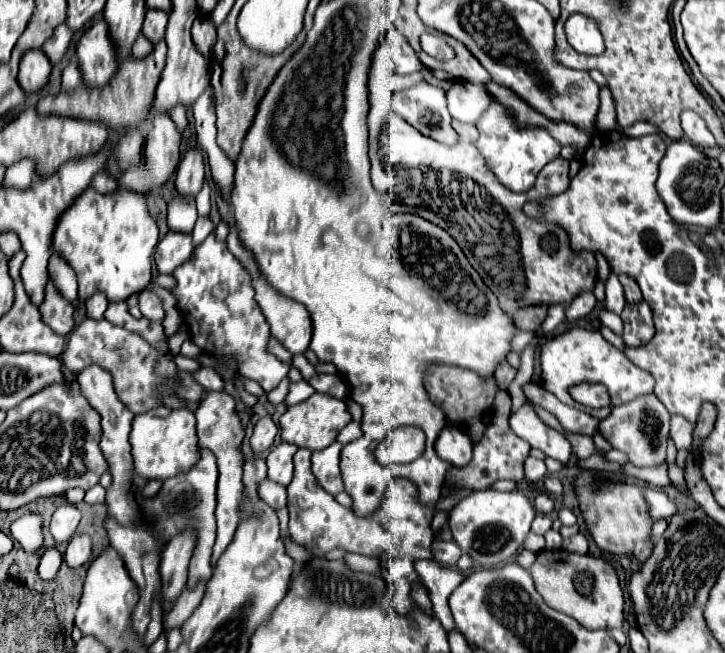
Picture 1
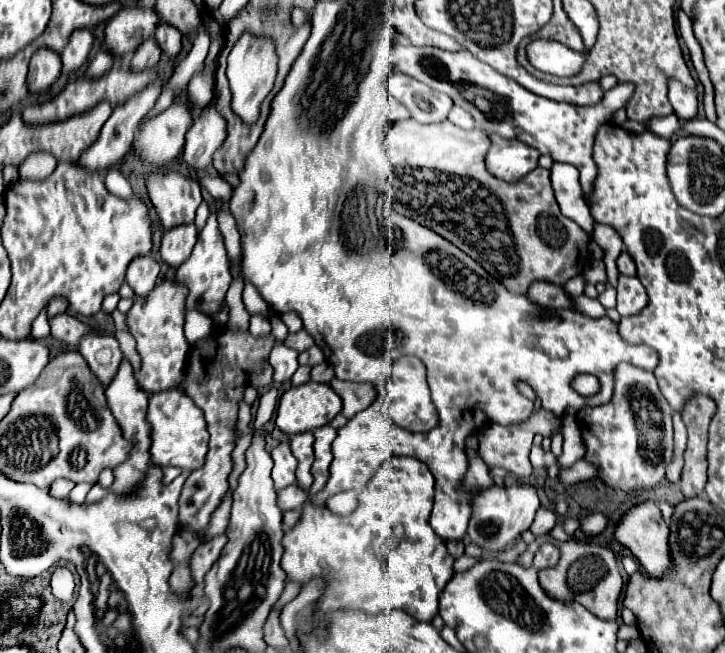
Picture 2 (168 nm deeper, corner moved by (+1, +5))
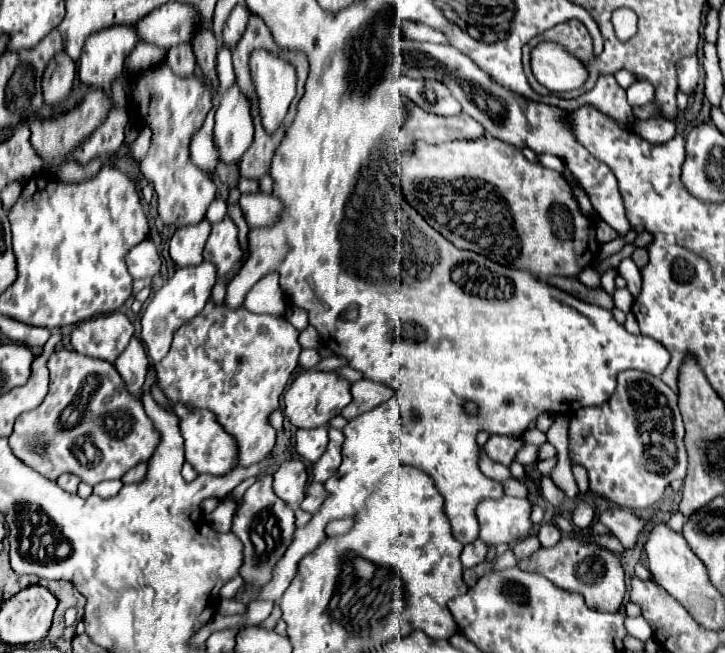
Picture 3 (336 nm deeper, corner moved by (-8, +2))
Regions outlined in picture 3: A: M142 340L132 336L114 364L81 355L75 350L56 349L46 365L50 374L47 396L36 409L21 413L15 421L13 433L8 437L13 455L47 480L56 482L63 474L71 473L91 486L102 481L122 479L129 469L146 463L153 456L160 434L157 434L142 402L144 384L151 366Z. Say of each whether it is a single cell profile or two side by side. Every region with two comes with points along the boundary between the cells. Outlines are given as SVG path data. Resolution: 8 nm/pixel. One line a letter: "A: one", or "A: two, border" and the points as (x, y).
A: two, border (114, 364), (113, 366), (123, 382), (124, 388), (132, 396), (141, 400)

